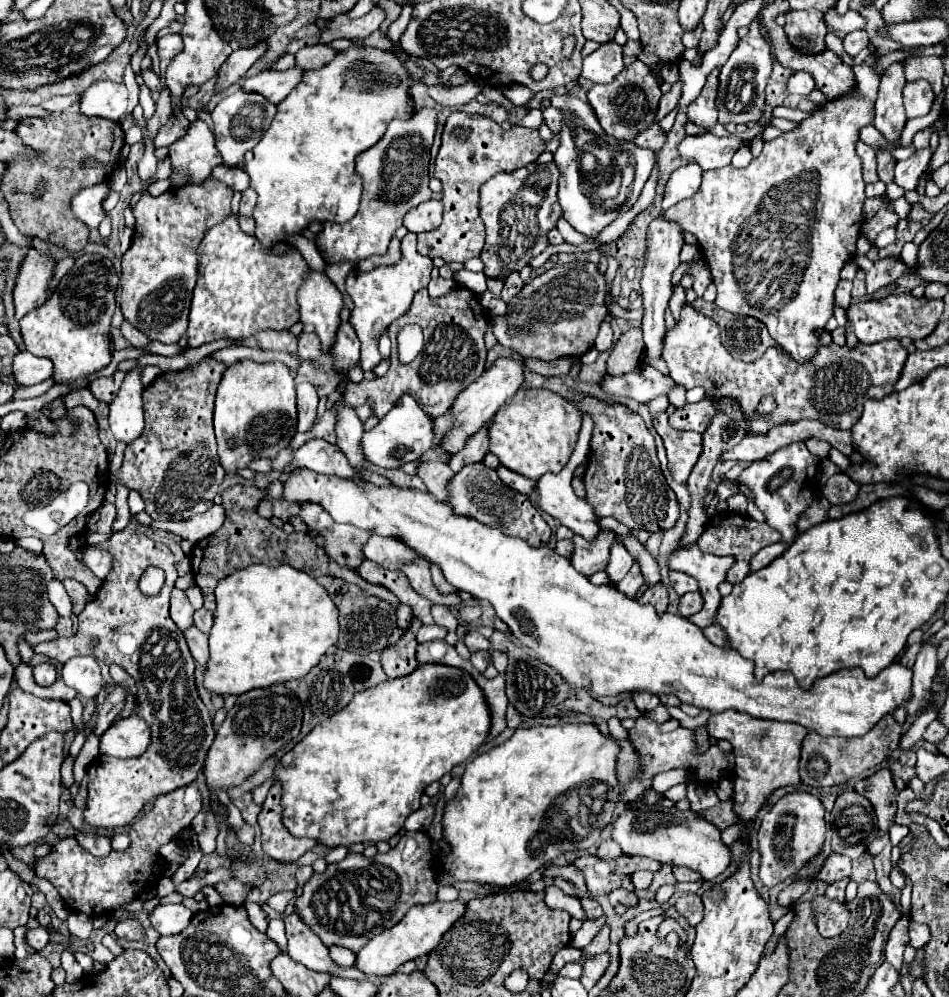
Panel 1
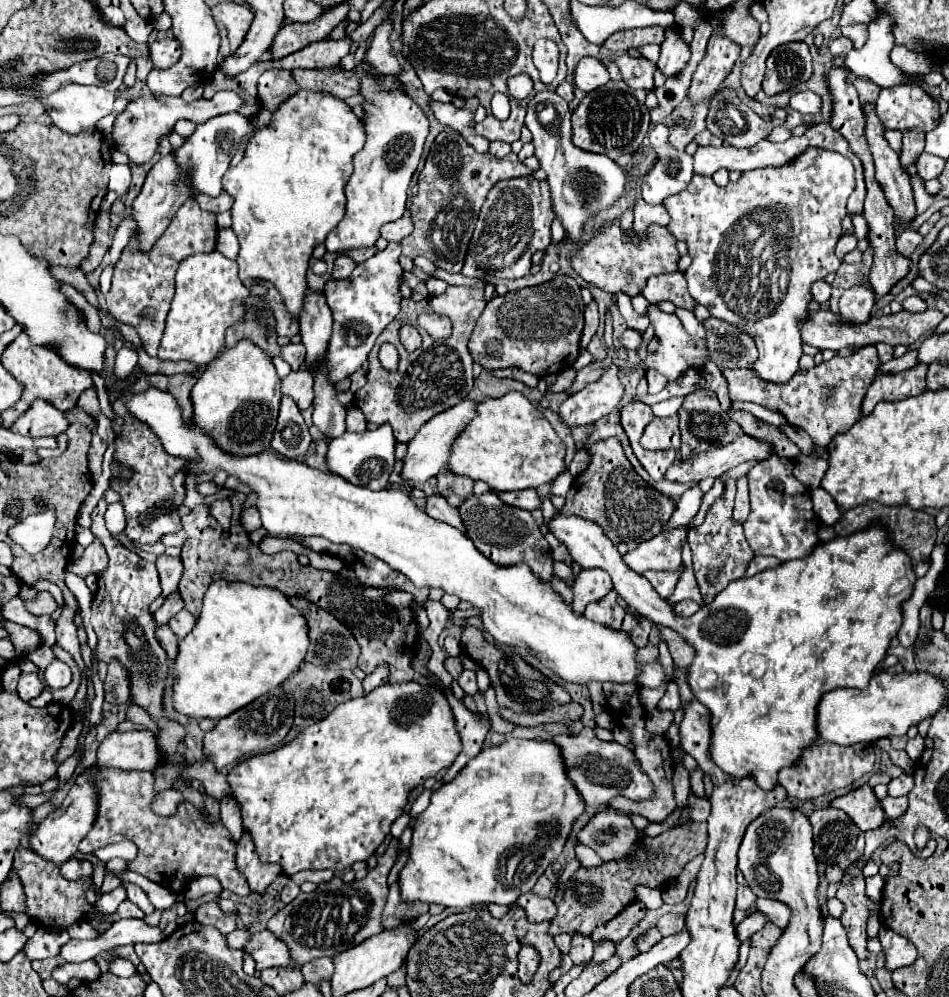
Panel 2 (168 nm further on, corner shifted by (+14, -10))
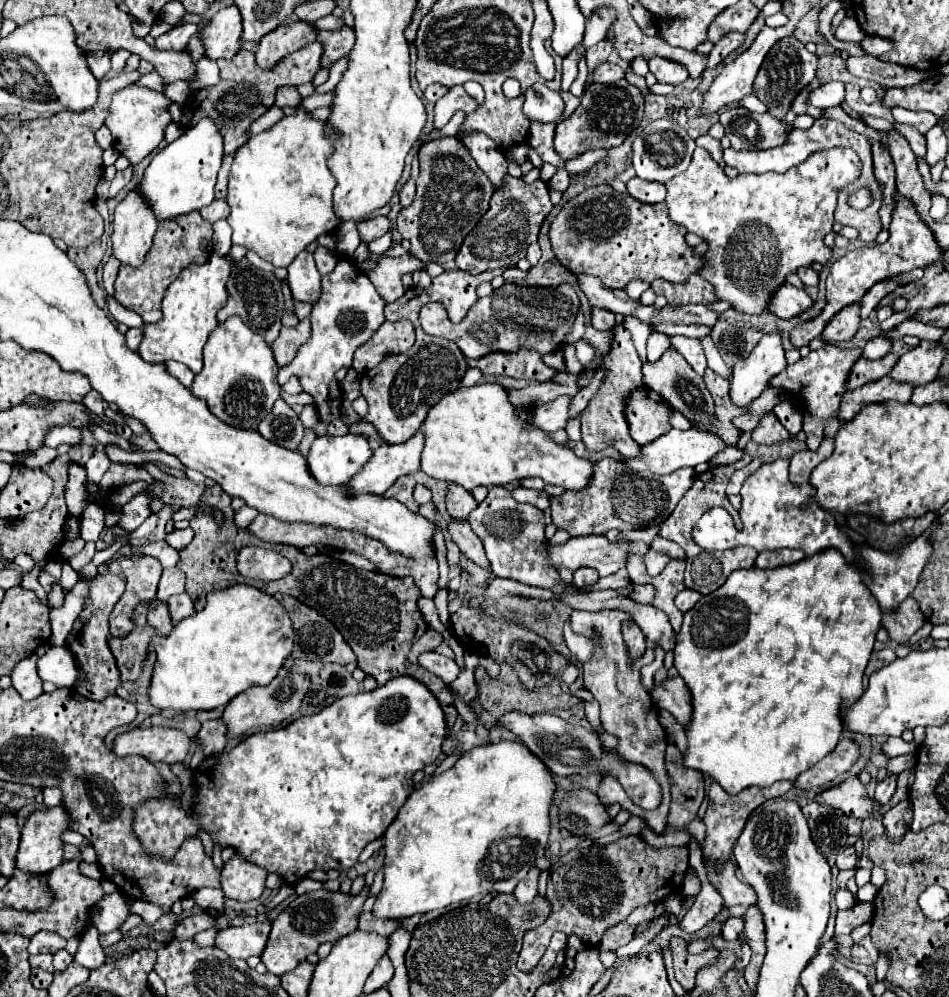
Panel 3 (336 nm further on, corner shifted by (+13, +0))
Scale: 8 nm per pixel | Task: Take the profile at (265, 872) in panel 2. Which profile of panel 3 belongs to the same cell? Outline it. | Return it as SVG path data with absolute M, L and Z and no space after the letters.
M234 853L222 867L222 891L226 897L238 901L258 899L266 887L266 875L266 869L250 865L250 861Z

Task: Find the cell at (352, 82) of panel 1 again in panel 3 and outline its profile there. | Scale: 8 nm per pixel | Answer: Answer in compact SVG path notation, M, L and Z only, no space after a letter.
M300 103L298 107L294 107L294 115L282 117L274 127L252 137L246 145L242 145L242 149L236 151L226 197L232 207L228 223L234 231L234 245L242 245L244 249L258 253L274 267L288 267L294 257L312 241L316 241L322 233L332 233L334 227L338 227L340 221L334 217L332 211L332 191L336 181L328 169L328 157L334 151L332 137L342 135L336 129L332 129L330 133L326 129L328 121L312 117L310 111Z

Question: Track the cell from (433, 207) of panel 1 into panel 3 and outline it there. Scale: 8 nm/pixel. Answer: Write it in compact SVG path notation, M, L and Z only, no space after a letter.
M378 215L378 217L374 217L370 221L364 221L362 225L358 225L358 231L360 231L362 241L368 243L372 239L382 237L390 227L392 227L392 221L386 215Z

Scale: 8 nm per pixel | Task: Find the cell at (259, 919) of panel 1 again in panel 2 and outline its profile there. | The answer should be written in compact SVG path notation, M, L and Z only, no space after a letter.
M235 929L235 931L231 931L231 933L227 935L227 945L229 945L231 949L241 949L247 937L249 937L249 931L239 931L239 929Z

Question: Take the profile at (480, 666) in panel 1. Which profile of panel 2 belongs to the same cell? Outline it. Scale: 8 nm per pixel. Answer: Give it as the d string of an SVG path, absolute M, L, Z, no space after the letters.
M463 671L457 679L459 687L465 691L465 695L475 695L479 689L477 689L477 681L475 681L475 671Z

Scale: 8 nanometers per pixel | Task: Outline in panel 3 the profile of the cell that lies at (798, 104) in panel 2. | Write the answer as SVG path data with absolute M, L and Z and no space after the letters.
M838 81L824 83L818 89L808 93L808 103L818 109L834 107L834 105L840 105L842 101L844 101L844 83L838 83Z

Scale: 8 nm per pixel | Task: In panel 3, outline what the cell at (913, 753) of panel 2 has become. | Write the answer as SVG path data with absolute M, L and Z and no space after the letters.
M890 737L884 745L884 753L888 757L896 757L896 755L910 755L910 753L916 753L918 745L914 741L906 743L902 737Z

